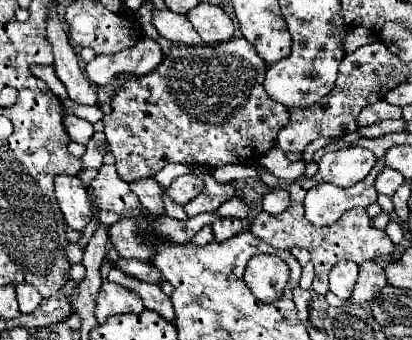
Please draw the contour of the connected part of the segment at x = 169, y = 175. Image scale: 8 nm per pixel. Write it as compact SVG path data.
M166 164L154 178L162 184L162 188L166 188L166 186L170 186L172 180L176 180L182 174L190 174L190 172L192 172L192 166L186 166L186 164Z

